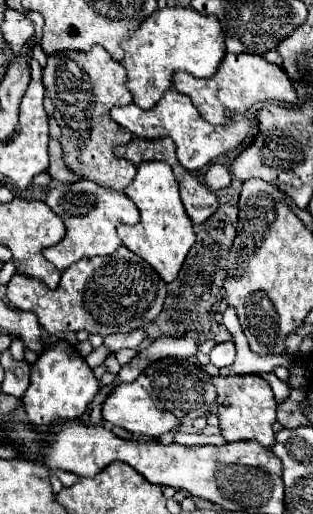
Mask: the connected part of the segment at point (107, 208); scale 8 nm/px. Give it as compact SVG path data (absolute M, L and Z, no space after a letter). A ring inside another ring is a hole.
M79 179L75 183L65 183L65 185L53 187L47 193L45 203L51 207L51 211L57 217L63 219L65 229L67 229L61 243L47 247L43 251L45 259L51 261L59 271L65 271L69 265L73 265L75 261L79 261L83 257L111 255L117 247L121 247L121 239L117 237L117 225L139 223L139 211L125 193L101 189L99 185L95 185L87 179Z

